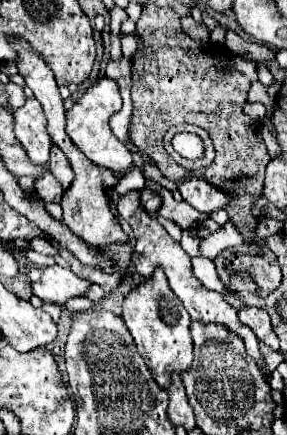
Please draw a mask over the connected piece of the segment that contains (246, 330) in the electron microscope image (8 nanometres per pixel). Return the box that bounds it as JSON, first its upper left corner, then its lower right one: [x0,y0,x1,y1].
[106,189,266,369]

